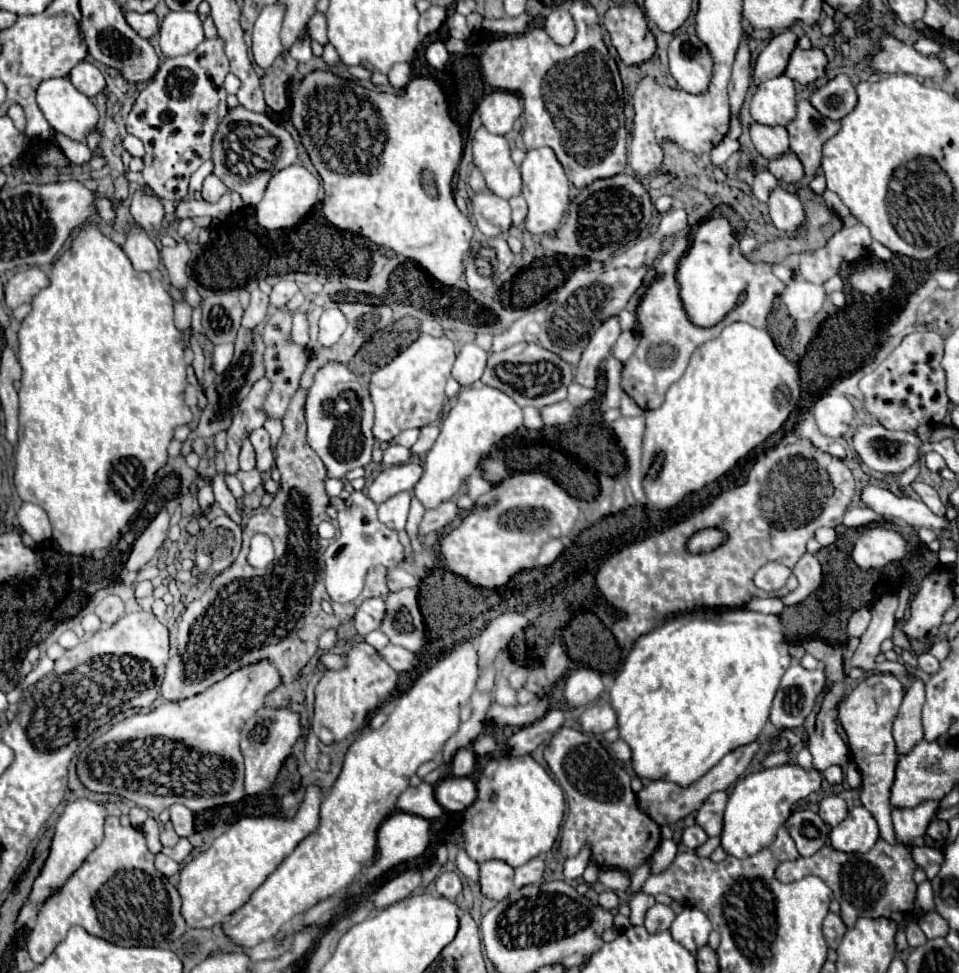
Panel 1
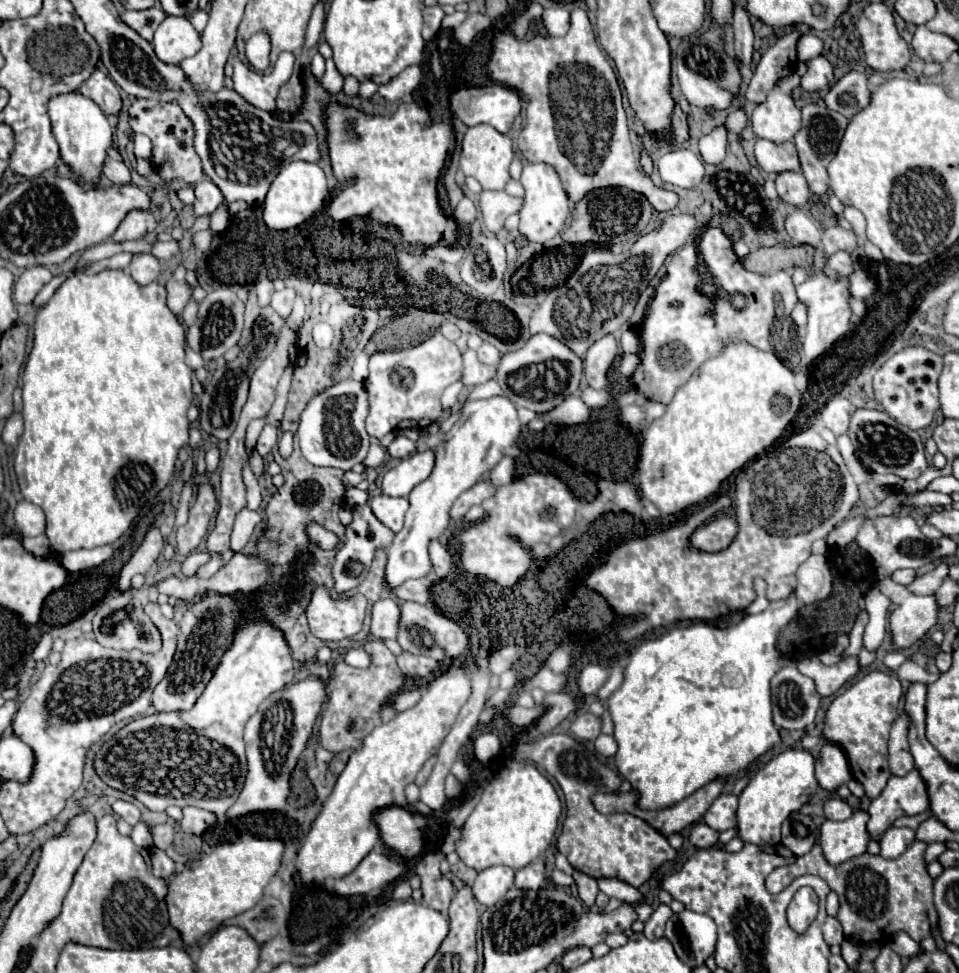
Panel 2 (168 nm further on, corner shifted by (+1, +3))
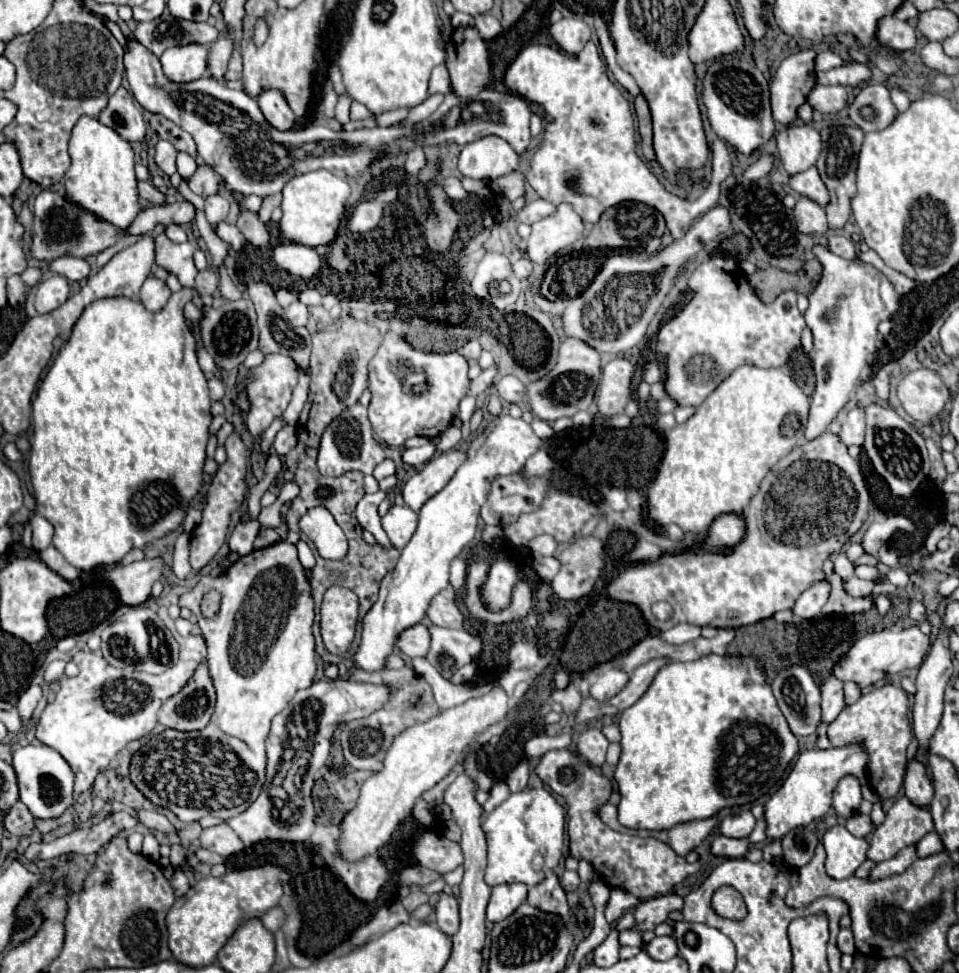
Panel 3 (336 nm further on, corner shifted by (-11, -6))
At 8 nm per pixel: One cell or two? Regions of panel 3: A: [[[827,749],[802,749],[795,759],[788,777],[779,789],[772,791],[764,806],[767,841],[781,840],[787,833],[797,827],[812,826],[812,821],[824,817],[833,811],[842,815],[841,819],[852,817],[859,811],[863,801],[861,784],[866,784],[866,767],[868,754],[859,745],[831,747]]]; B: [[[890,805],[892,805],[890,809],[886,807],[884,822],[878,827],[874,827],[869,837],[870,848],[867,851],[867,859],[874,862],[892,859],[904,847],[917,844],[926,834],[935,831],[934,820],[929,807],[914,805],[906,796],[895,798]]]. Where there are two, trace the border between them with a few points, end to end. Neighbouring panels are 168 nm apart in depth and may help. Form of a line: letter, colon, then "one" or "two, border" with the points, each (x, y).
A: two, border (861, 783), (852, 774), (842, 776), (835, 784), (831, 794), (832, 810)
B: one

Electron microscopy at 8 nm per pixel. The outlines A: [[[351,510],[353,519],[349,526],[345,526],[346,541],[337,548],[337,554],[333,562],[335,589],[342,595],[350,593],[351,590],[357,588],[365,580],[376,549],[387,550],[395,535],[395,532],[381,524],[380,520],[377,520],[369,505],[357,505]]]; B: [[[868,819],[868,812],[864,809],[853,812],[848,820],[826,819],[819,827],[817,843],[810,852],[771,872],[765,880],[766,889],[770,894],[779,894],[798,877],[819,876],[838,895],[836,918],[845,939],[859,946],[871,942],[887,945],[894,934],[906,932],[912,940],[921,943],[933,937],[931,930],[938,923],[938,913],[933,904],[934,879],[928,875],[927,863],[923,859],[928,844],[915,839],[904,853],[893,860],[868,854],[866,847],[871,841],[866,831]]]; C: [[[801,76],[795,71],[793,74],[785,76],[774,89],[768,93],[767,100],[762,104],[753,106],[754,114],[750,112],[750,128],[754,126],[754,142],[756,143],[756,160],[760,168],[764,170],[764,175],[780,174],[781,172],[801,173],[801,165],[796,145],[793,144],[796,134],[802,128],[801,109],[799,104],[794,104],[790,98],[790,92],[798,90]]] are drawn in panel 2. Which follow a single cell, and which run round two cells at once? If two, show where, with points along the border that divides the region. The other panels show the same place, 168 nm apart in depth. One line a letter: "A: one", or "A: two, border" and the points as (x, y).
A: one
B: two, border (818, 842), (823, 857), (832, 865), (836, 865), (855, 855), (866, 853)
C: two, border (754, 138), (769, 139), (773, 143), (792, 141)

